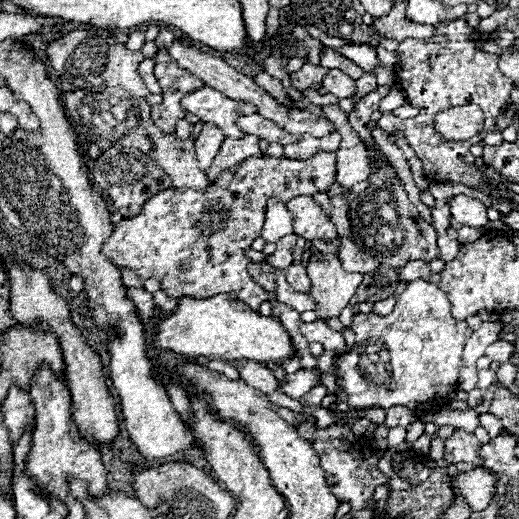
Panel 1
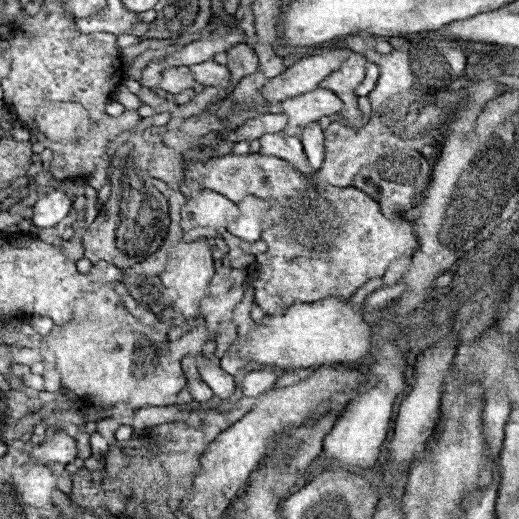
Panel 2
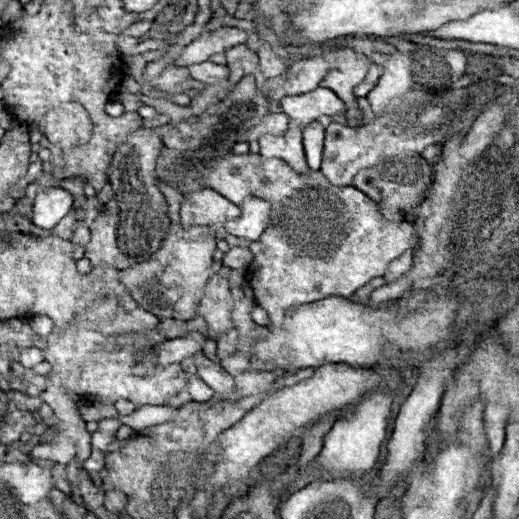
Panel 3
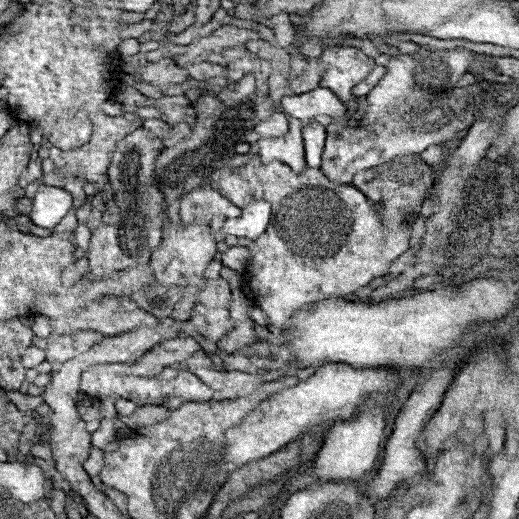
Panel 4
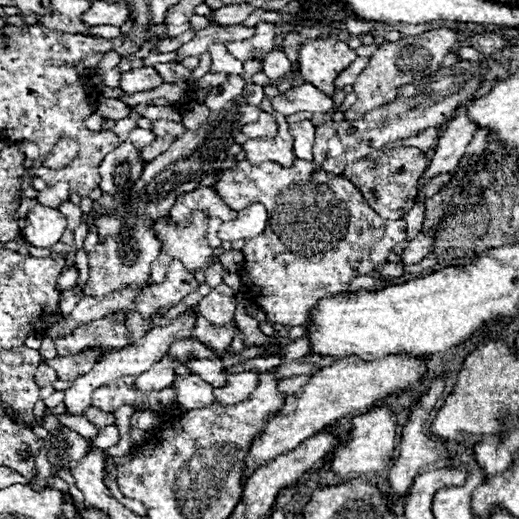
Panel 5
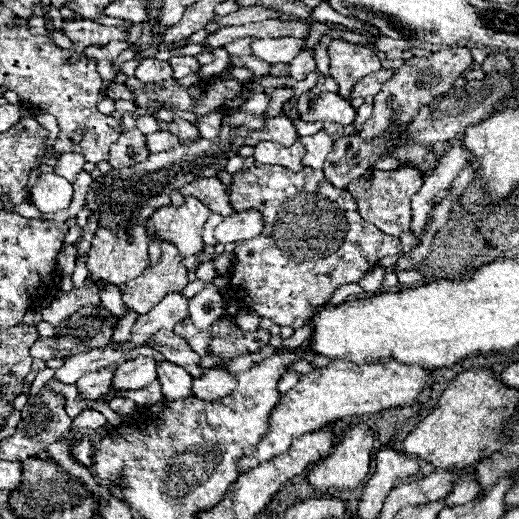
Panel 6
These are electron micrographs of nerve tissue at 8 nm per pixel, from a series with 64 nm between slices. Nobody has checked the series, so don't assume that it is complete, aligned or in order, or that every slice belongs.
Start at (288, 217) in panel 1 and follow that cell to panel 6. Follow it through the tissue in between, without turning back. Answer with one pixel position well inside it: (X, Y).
(243, 227)

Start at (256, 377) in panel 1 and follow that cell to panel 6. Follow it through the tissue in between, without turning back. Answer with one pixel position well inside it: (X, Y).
(216, 383)

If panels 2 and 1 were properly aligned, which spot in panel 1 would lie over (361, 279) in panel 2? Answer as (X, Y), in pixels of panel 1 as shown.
(157, 276)

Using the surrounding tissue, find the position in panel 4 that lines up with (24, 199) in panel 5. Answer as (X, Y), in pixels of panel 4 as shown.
(31, 177)

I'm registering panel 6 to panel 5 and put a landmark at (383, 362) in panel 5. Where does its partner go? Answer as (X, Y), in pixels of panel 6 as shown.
(371, 369)

